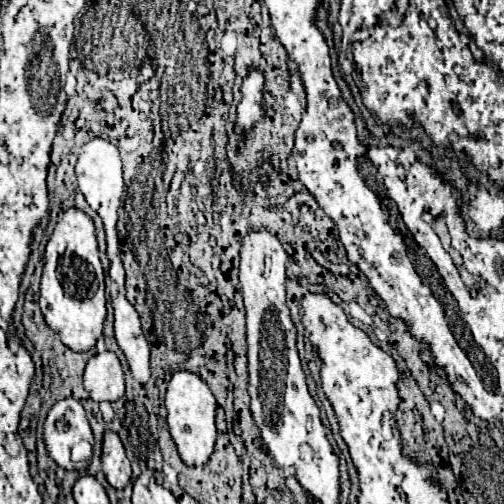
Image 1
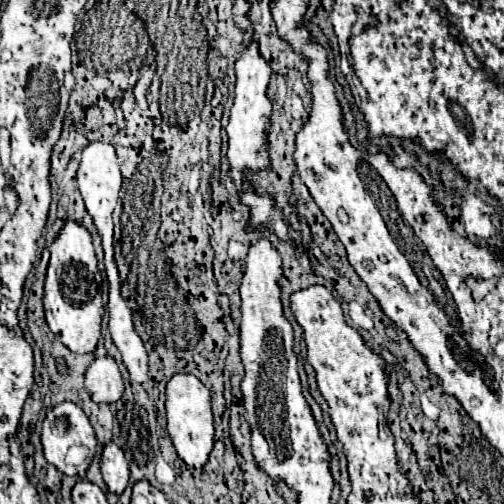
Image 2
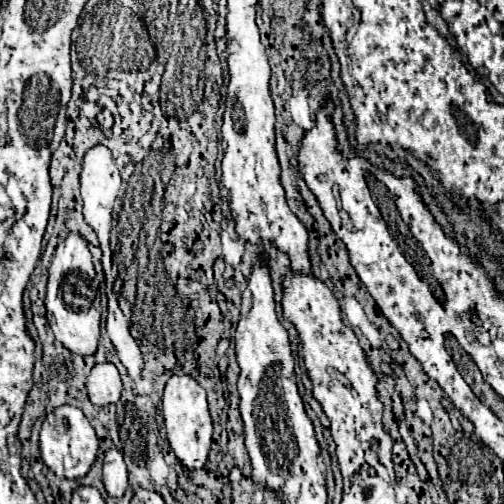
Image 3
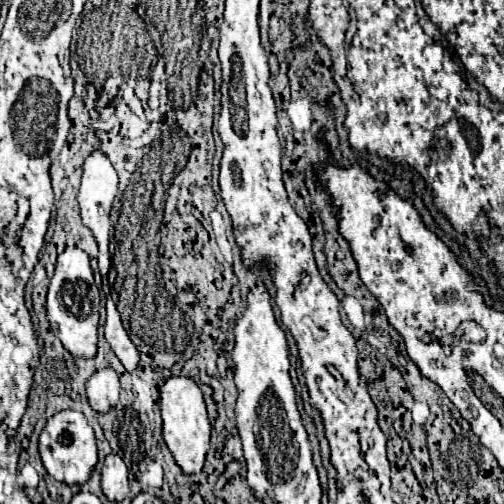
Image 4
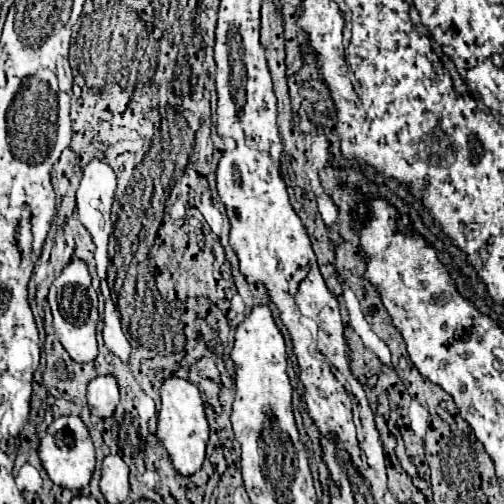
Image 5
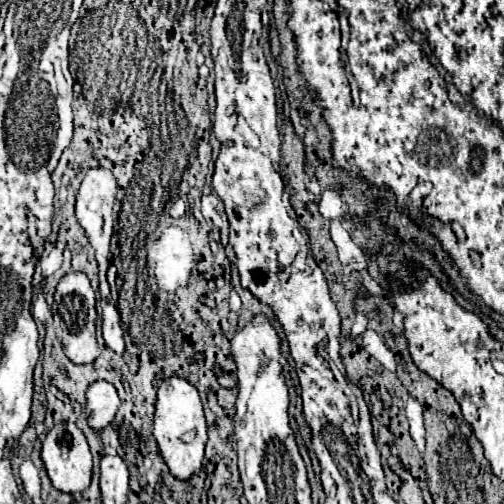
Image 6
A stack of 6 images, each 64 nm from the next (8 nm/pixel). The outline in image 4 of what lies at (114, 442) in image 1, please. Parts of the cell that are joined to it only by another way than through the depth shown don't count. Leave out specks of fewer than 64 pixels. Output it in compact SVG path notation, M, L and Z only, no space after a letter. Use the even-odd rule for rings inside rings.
M112 452L106 456L104 466L102 466L102 492L106 494L108 500L124 500L130 490L128 490L128 470L122 458Z

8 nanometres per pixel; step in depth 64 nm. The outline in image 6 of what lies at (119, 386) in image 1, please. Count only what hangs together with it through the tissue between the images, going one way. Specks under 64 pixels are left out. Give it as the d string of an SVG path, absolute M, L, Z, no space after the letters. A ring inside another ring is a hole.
M98 380L88 386L86 414L88 414L88 424L94 430L106 428L114 420L118 406L120 406L120 398L114 384L106 380Z

